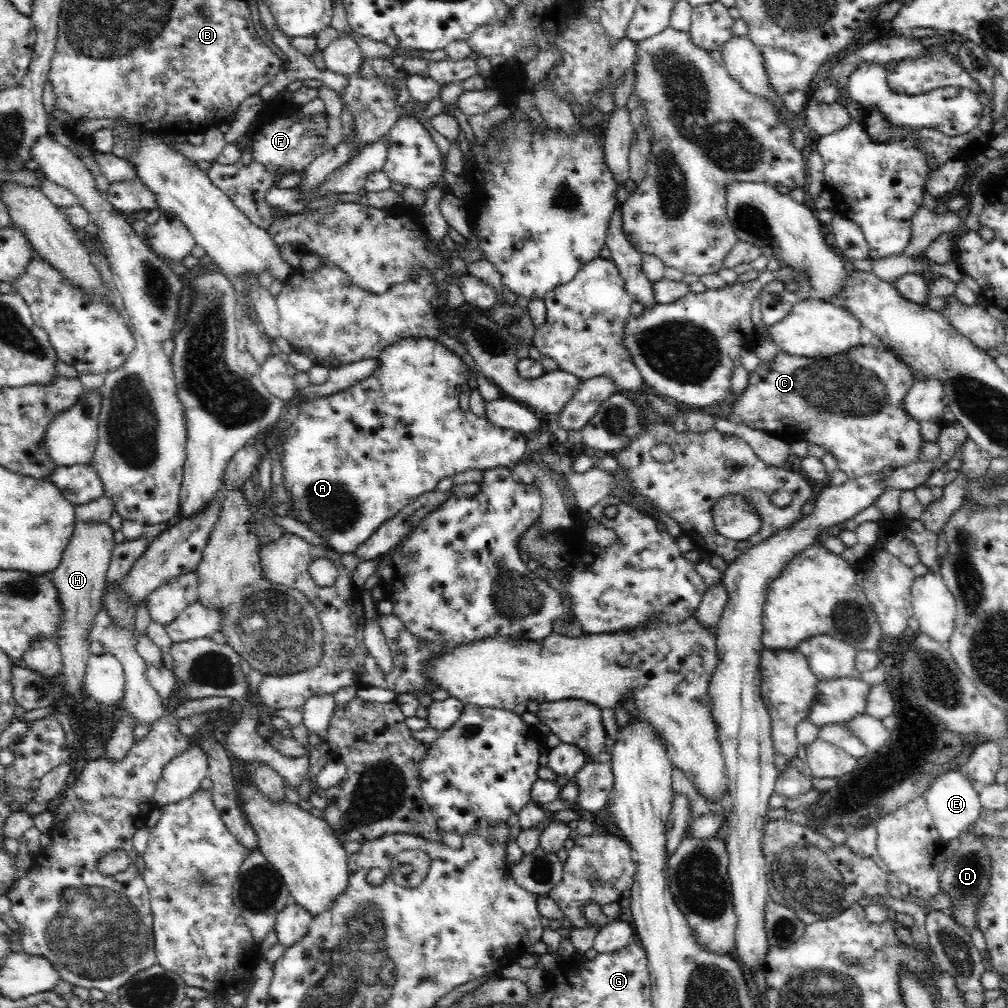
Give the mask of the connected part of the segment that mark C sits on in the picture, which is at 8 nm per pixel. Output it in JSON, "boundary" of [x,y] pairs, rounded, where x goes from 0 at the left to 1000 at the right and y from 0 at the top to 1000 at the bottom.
{"boundary":[[[851,340],[840,348],[820,354],[788,353],[772,347],[770,351],[767,351],[765,358],[762,358],[761,360],[756,360],[756,358],[754,358],[750,365],[742,370],[742,379],[740,381],[740,386],[737,388],[738,391],[736,391],[734,395],[729,392],[728,397],[726,397],[724,415],[727,419],[735,419],[743,425],[756,427],[758,430],[763,431],[763,433],[770,434],[772,437],[777,438],[782,441],[795,438],[801,442],[810,441],[815,443],[819,449],[823,449],[823,452],[827,454],[831,461],[831,467],[835,467],[842,476],[864,471],[873,471],[874,469],[883,469],[884,467],[912,458],[913,444],[917,439],[914,433],[914,419],[911,418],[910,415],[905,415],[898,407],[898,397],[908,378],[909,376],[907,375],[905,364],[901,362],[891,350],[887,350],[883,344],[877,341],[869,343],[865,340]]]}

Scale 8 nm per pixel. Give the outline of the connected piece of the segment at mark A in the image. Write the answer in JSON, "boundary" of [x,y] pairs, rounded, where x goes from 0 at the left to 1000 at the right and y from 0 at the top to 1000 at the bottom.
{"boundary":[[[403,334],[396,338],[390,339],[388,342],[382,343],[372,355],[372,364],[370,368],[363,372],[357,379],[329,391],[324,395],[317,395],[304,399],[296,400],[296,415],[283,428],[280,434],[279,458],[282,466],[283,488],[287,492],[287,500],[289,500],[289,510],[292,514],[302,520],[306,526],[312,528],[323,541],[323,546],[333,548],[335,550],[351,549],[361,539],[361,536],[368,532],[375,521],[382,517],[385,511],[388,511],[409,493],[417,492],[426,486],[433,485],[434,479],[440,473],[450,473],[455,468],[464,466],[488,466],[492,462],[509,464],[514,458],[521,453],[523,447],[524,434],[509,429],[508,427],[498,426],[490,423],[483,415],[472,415],[468,409],[459,411],[455,404],[454,381],[465,380],[468,375],[466,363],[460,359],[451,348],[445,346],[440,340],[434,336]]]}

